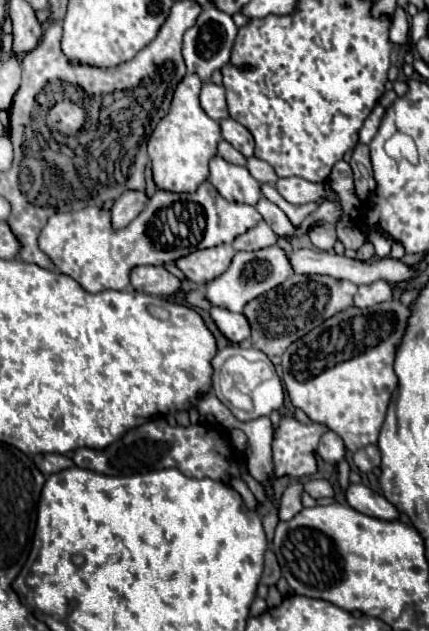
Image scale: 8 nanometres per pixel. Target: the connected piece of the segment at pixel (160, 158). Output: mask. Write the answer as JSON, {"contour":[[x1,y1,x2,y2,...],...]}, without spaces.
{"contour":[[187,74,175,90,169,114,157,124,149,138,149,158,153,162,153,180,157,188,167,192,195,192,201,182,209,178,209,160,217,156,221,130,199,106,199,90,203,82,199,76]]}

